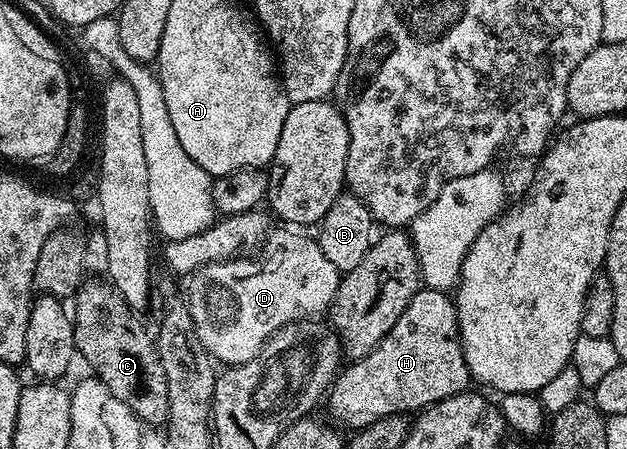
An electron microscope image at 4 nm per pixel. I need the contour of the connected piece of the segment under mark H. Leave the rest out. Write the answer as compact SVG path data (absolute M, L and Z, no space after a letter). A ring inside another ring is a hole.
M422 288L382 341L364 358L348 365L337 373L326 395L326 406L328 402L333 420L349 426L352 432L386 416L408 416L434 402L465 393L470 375L460 347L455 301L445 291Z

